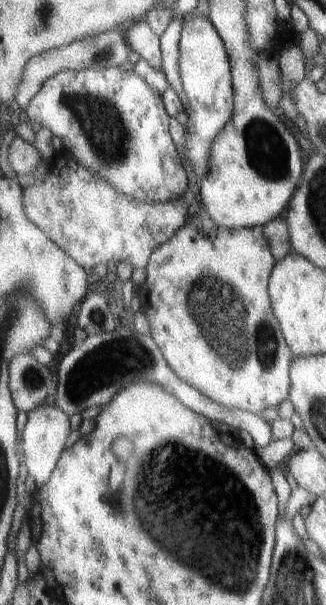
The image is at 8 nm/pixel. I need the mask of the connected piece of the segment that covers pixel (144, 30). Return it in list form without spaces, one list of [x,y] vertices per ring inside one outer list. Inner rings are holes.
[[[147,21],[134,22],[126,28],[126,40],[141,58],[158,70],[162,69],[162,39]]]

